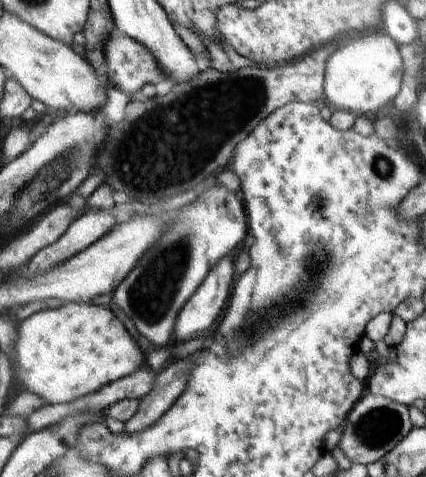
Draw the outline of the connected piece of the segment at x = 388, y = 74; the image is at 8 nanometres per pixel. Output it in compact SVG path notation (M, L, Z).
M382 30L349 40L325 58L325 98L341 111L374 118L384 113L399 94L405 64L399 46Z

